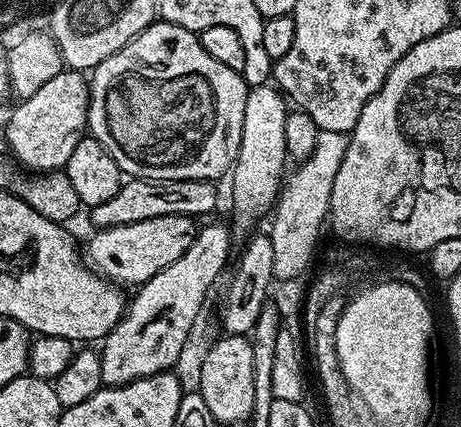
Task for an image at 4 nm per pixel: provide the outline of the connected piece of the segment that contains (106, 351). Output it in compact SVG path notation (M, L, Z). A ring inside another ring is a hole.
M226 222L200 226L193 245L189 245L173 265L149 277L149 281L138 284L136 291L139 292L132 299L130 296L122 318L102 340L99 355L104 386L120 387L174 368L174 363L187 347L187 338L203 311L203 302L211 286L218 281L223 270L228 270L231 243L233 236Z

